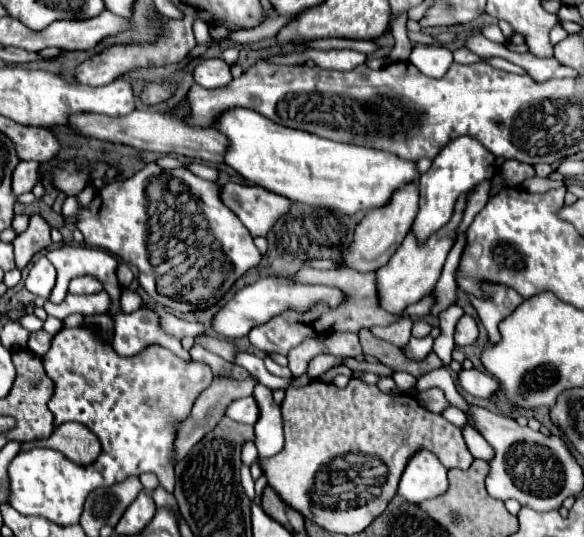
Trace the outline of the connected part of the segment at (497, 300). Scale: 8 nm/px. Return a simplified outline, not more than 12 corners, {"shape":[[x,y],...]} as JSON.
{"shape":[[481,284],[485,298],[469,296],[489,342],[497,344],[499,322],[523,298],[509,286]]}

